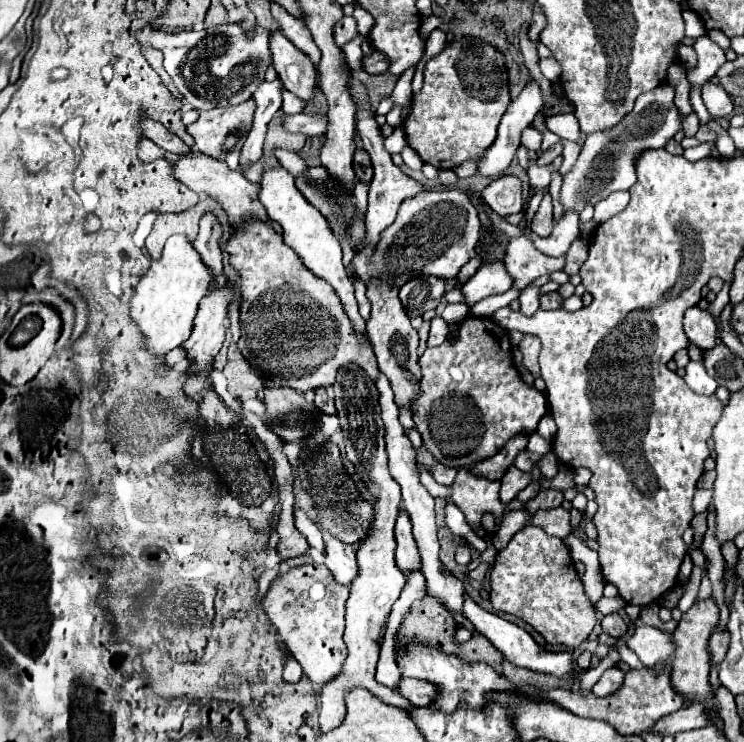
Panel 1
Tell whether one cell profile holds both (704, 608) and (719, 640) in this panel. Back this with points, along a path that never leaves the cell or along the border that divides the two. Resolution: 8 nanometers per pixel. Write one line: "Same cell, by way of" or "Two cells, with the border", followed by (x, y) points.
Two cells, with the border (713, 664), (710, 662), (709, 639), (711, 638), (711, 635), (717, 630)

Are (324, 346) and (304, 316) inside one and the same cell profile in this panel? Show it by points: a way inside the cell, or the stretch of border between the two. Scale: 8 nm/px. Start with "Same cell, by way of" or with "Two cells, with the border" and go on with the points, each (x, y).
Same cell, by way of (313, 332)

